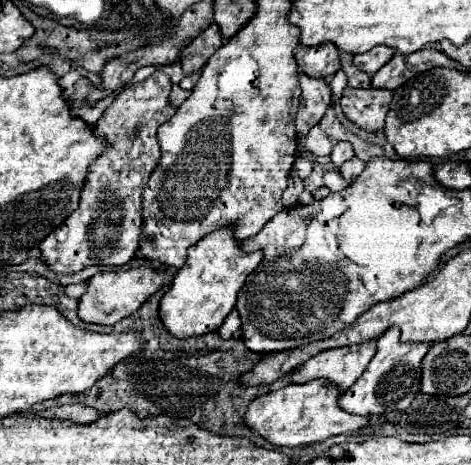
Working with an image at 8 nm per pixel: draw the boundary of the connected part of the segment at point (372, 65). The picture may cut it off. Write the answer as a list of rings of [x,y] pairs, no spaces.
[[[375,46],[371,48],[369,52],[363,52],[363,54],[355,54],[353,56],[353,62],[359,70],[367,72],[367,74],[375,74],[391,56],[395,54],[393,48],[387,48],[387,46]]]

